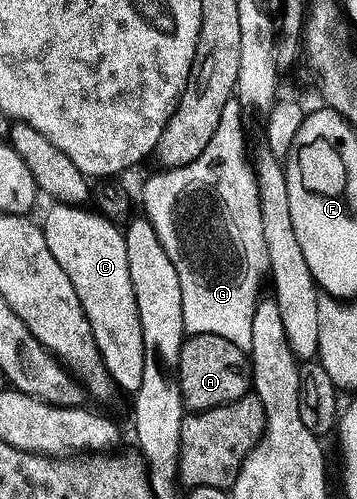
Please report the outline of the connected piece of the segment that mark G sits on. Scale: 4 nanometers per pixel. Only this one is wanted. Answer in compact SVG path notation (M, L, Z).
M232 99L228 102L228 106L224 106L224 118L220 122L220 130L216 130L216 138L212 138L212 146L208 146L208 150L204 150L204 154L196 162L192 162L183 168L171 168L169 170L159 171L159 176L154 176L146 184L146 193L143 194L142 200L146 203L146 212L144 212L145 219L152 222L152 226L156 230L156 234L160 234L160 242L164 246L164 250L168 250L168 258L172 258L172 266L176 266L176 274L180 274L180 290L184 298L184 322L186 323L186 330L190 336L203 336L204 334L216 334L220 338L228 338L228 342L232 342L236 346L249 350L252 346L252 322L254 321L254 312L257 310L260 303L260 295L258 296L258 287L262 284L262 276L264 280L264 273L269 269L270 259L268 258L268 246L264 242L264 218L262 217L262 207L260 206L260 198L258 197L258 179L256 177L255 169L246 161L246 124L242 121L244 109L237 99Z

